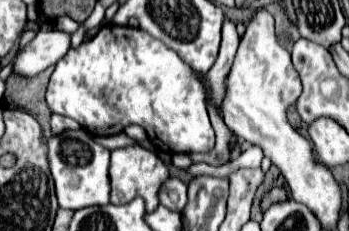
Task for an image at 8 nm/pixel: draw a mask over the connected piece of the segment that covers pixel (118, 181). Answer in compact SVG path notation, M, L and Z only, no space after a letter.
M130 145L130 147L112 151L108 175L110 175L110 203L122 205L122 203L128 203L130 199L134 199L136 195L140 195L146 203L146 213L150 213L158 207L158 191L160 191L164 179L168 179L170 171L168 171L168 165L164 165L154 151L150 151L142 145Z

